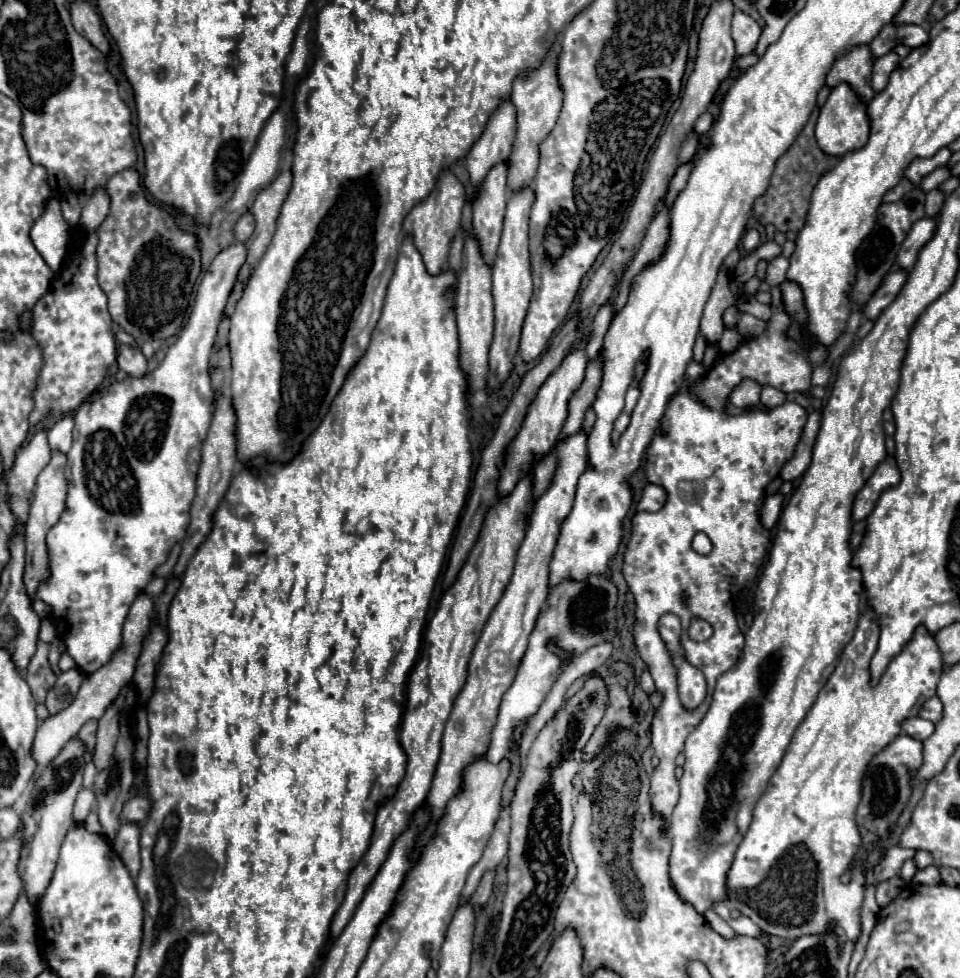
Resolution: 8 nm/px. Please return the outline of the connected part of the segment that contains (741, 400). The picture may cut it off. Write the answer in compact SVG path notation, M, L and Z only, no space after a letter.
M744 380L740 386L736 386L730 396L728 396L728 402L738 406L738 408L752 408L752 406L758 406L760 404L760 390L762 386L754 380Z

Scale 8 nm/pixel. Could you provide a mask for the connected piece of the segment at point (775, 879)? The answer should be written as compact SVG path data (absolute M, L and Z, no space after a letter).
M866 606L854 638L846 644L836 670L796 730L780 768L756 804L754 820L728 872L728 908L740 910L772 936L796 940L804 934L822 934L830 920L836 920L852 942L860 936L864 876L852 872L850 884L840 880L862 846L856 826L860 778L872 754L900 734L900 722L918 716L920 706L936 694L944 666L934 636L926 626L918 626L904 650L892 658L880 682L872 684L870 660L878 638L878 616Z

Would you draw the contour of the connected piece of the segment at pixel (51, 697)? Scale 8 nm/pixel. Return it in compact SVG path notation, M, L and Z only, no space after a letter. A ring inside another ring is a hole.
M72 668L58 676L54 688L50 690L50 694L46 698L46 706L48 706L50 714L58 714L60 710L68 708L74 702L78 688L82 684L82 678L84 678L84 674L78 668Z

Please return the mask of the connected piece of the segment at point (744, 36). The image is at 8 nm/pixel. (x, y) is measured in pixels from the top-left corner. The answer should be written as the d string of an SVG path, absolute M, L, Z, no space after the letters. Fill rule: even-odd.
M742 10L734 12L732 38L734 38L734 44L736 44L736 54L740 54L740 56L750 54L756 48L760 34L762 34L762 28L752 16L744 14Z

